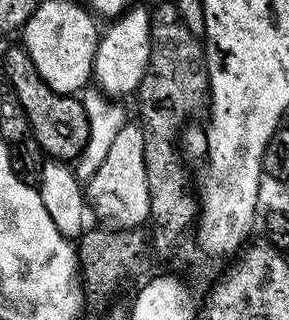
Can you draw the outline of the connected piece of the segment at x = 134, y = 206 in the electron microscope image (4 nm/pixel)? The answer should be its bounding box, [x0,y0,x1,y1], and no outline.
[87,123,151,228]

